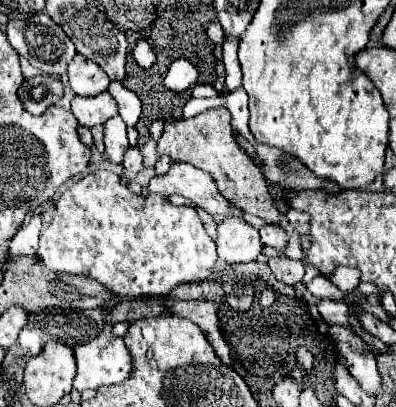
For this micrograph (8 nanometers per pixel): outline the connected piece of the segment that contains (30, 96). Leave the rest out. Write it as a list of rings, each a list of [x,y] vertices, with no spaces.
[[[35,76],[23,80],[17,94],[25,104],[25,110],[33,116],[39,116],[49,106],[57,104],[57,100],[63,96],[63,84],[53,76]]]

